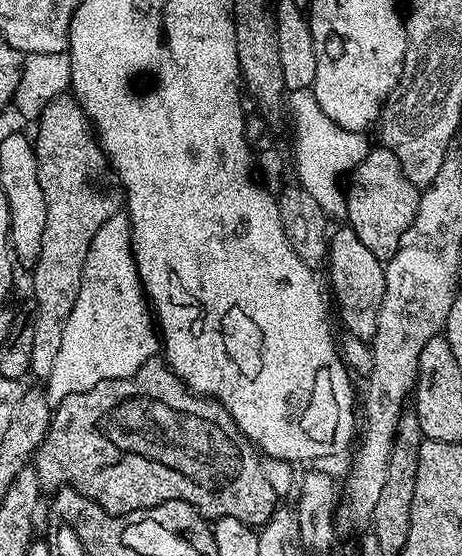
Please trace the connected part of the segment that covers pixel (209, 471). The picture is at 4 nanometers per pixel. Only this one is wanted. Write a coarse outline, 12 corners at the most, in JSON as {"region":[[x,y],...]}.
{"region":[[161,357],[53,407],[50,492],[261,528],[253,442]]}

